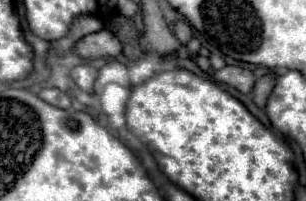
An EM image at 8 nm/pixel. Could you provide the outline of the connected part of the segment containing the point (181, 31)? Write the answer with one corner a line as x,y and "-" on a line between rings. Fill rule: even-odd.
175,21
175,37
177,37
183,45
191,39
191,35
193,35
193,31
191,31
191,27
189,27
185,21

